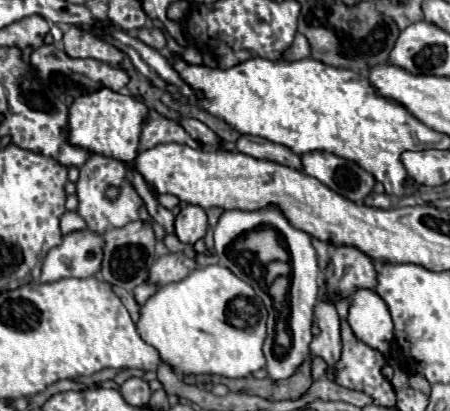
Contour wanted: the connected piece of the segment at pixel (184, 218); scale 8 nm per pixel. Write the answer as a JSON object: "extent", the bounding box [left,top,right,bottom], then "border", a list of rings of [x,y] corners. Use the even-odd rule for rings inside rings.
{"extent":[175,206,207,244],"border":[[[185,206],[175,218],[175,234],[185,244],[195,244],[207,232],[207,212],[201,206]]]}

